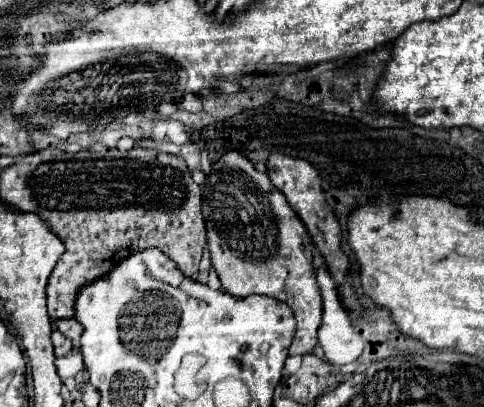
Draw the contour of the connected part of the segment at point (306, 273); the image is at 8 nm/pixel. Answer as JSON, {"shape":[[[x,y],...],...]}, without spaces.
{"shape":[[[228,152],[222,160],[212,166],[212,174],[208,174],[204,192],[204,220],[208,230],[208,248],[212,254],[212,266],[218,272],[222,282],[222,290],[232,296],[248,296],[248,294],[264,294],[272,296],[280,302],[286,302],[298,322],[296,336],[290,346],[292,354],[310,354],[318,344],[318,328],[322,322],[322,296],[320,286],[316,282],[316,266],[312,254],[312,240],[306,232],[302,220],[292,212],[284,194],[280,194],[264,172],[258,172],[250,160],[246,160],[240,152]]]}

